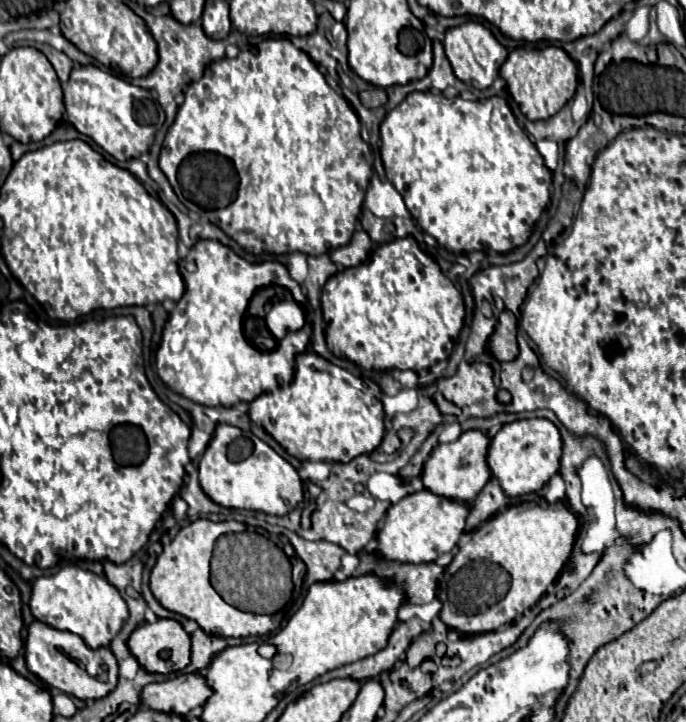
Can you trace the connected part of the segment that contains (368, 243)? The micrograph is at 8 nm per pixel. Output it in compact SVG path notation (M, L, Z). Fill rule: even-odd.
M360 230L360 232L354 232L352 240L346 246L334 248L330 252L330 258L334 264L338 264L342 268L350 268L350 266L364 262L368 258L370 250L372 250L372 240L364 230Z

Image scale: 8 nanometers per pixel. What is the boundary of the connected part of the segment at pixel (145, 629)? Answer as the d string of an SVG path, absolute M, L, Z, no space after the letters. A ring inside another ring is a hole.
M156 620L154 624L138 626L128 638L128 648L132 656L138 660L138 664L150 674L180 672L190 664L190 636L176 620Z

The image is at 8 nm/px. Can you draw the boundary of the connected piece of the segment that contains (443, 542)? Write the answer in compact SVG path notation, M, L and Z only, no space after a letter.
M420 490L408 494L398 504L392 504L386 512L384 526L378 530L378 548L376 552L388 560L402 560L402 562L432 562L440 554L450 552L466 526L466 518L470 514L470 504L460 500L448 500L438 496L430 490Z

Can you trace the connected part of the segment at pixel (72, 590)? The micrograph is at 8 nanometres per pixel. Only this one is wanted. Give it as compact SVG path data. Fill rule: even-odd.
M64 566L52 576L36 578L30 610L40 622L78 634L90 648L108 646L128 618L128 608L120 592L104 576L92 574L80 566Z

